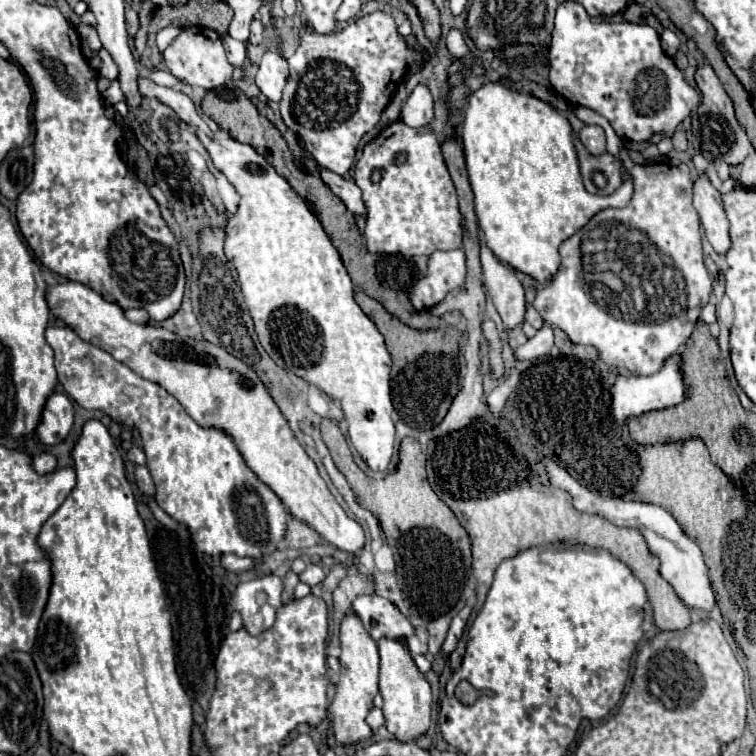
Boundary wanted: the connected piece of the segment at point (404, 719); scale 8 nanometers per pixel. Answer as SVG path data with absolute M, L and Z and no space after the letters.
M381 639L379 643L381 671L379 671L379 693L383 697L383 717L387 731L401 743L415 741L431 725L431 687L423 673L415 667L407 647L395 639Z

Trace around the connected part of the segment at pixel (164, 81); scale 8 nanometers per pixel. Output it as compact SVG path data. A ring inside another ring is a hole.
M161 69L152 70L152 72L148 75L148 78L157 83L158 85L167 86L171 88L173 87L174 89L178 90L184 85L181 80L173 77L171 73Z

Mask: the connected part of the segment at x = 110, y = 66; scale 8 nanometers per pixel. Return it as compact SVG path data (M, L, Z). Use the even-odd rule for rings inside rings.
M101 49L93 59L91 59L91 69L97 71L97 75L107 77L109 81L117 79L117 65L113 63L113 59L109 59L109 53L105 49Z

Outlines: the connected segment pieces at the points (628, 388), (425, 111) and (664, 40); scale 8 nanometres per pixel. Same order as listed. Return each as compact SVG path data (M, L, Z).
M671 355L663 361L661 369L653 375L617 375L615 383L609 387L611 405L609 415L617 425L625 425L627 419L637 419L649 411L663 411L671 409L685 399L685 385L683 385L683 371L681 371L681 357Z
M417 85L413 93L407 97L399 121L409 127L425 127L433 119L433 97L425 85Z
M663 31L661 33L661 47L663 51L669 55L669 57L675 57L677 49L679 49L679 37L673 33L673 31Z

